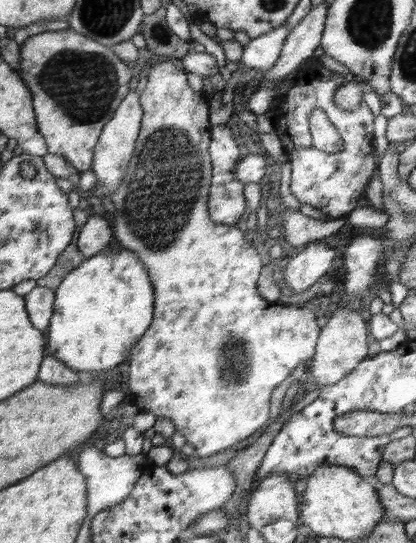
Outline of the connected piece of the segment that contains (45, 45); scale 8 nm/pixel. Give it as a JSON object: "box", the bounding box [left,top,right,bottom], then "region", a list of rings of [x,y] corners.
{"box":[19,28,134,172],"region":[[[70,28],[41,32],[29,37],[20,46],[19,59],[21,77],[34,94],[36,125],[48,144],[48,152],[62,155],[66,163],[71,163],[79,172],[89,171],[99,133],[103,132],[103,127],[115,115],[121,101],[124,101],[123,97],[127,96],[131,75],[134,73],[127,69],[127,64],[121,63],[122,60],[111,51],[111,47],[107,49],[100,42]]]}

